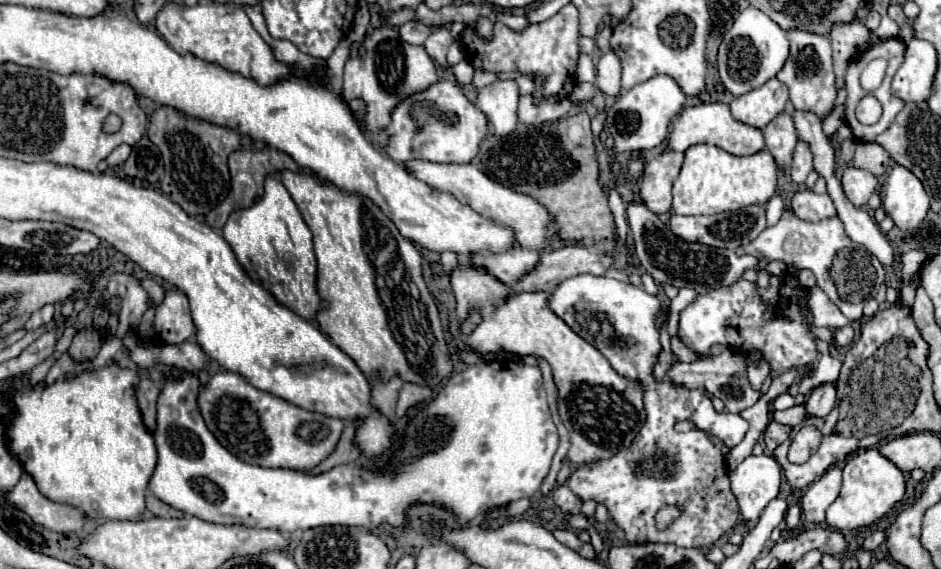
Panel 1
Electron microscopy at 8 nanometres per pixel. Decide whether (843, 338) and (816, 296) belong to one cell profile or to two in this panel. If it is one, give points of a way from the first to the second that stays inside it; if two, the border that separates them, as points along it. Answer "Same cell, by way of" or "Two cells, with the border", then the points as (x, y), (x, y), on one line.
Two cells, with the border (834, 331), (835, 329), (839, 329), (839, 327), (845, 327), (845, 325), (850, 325), (852, 323)

